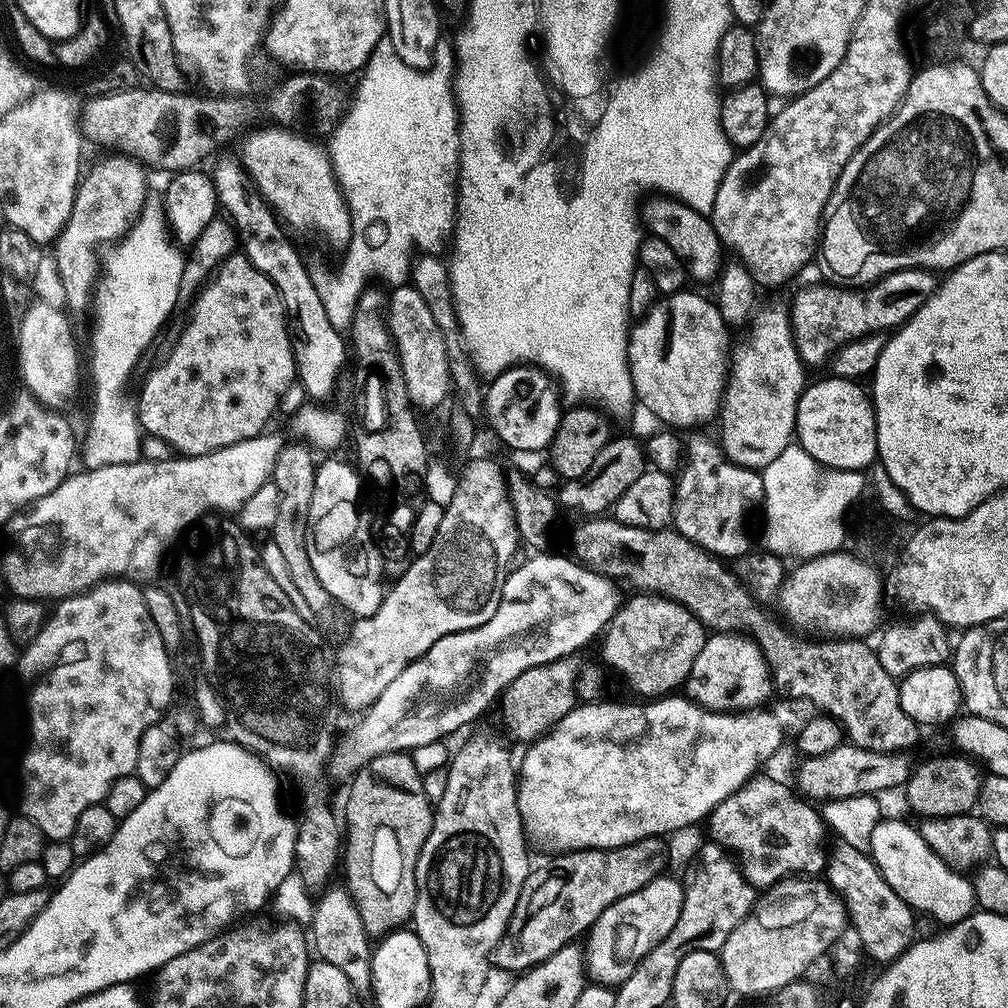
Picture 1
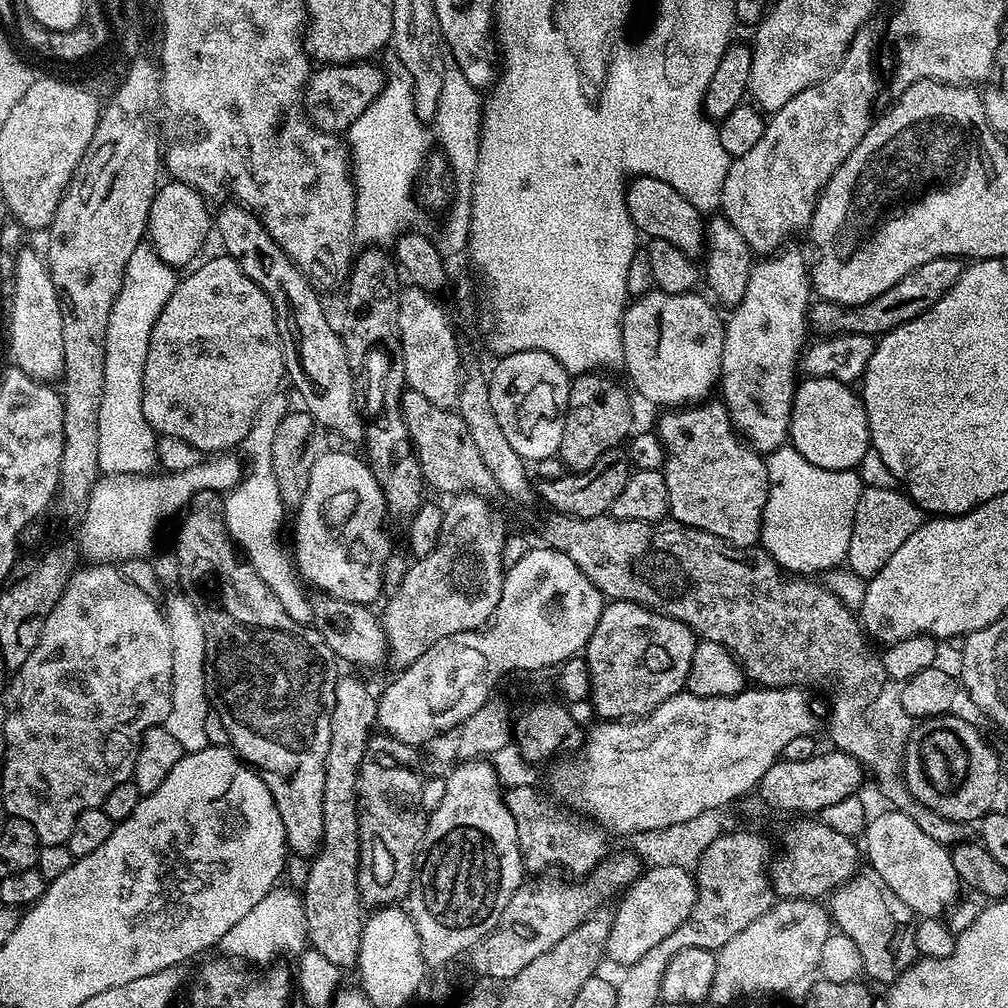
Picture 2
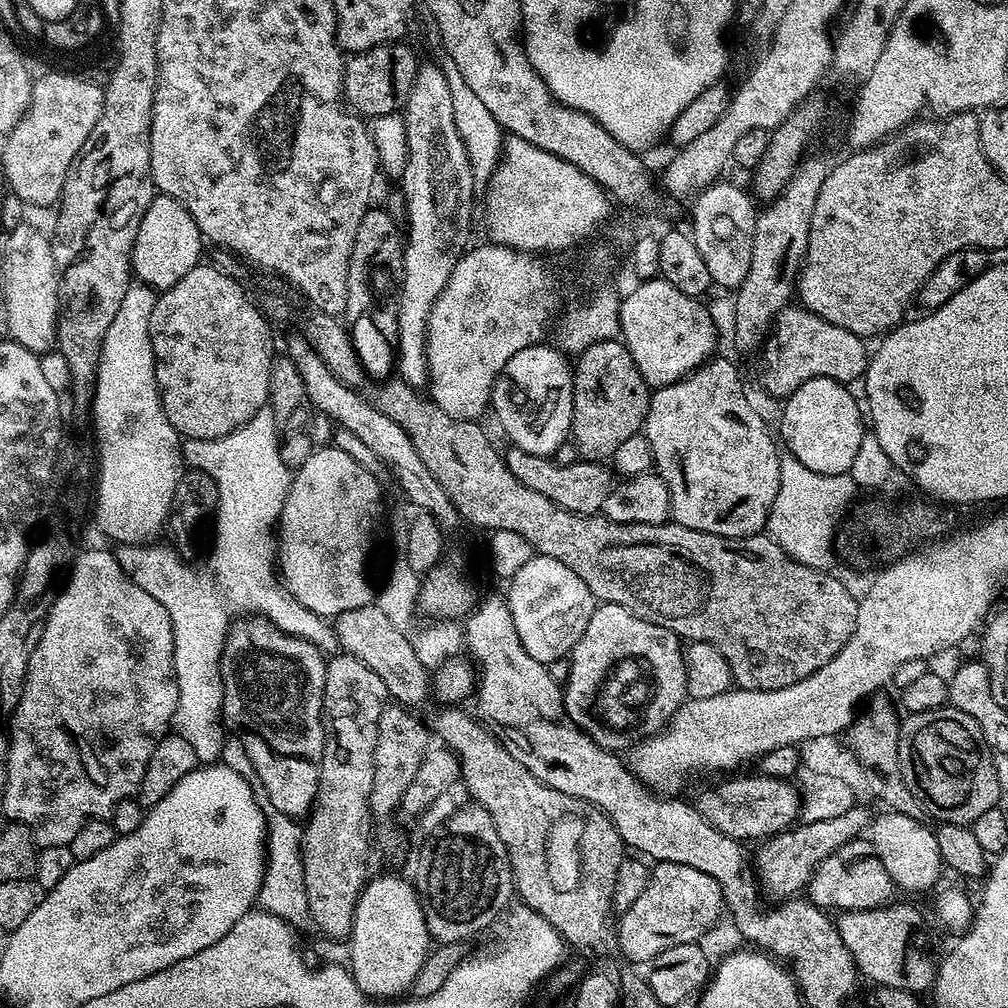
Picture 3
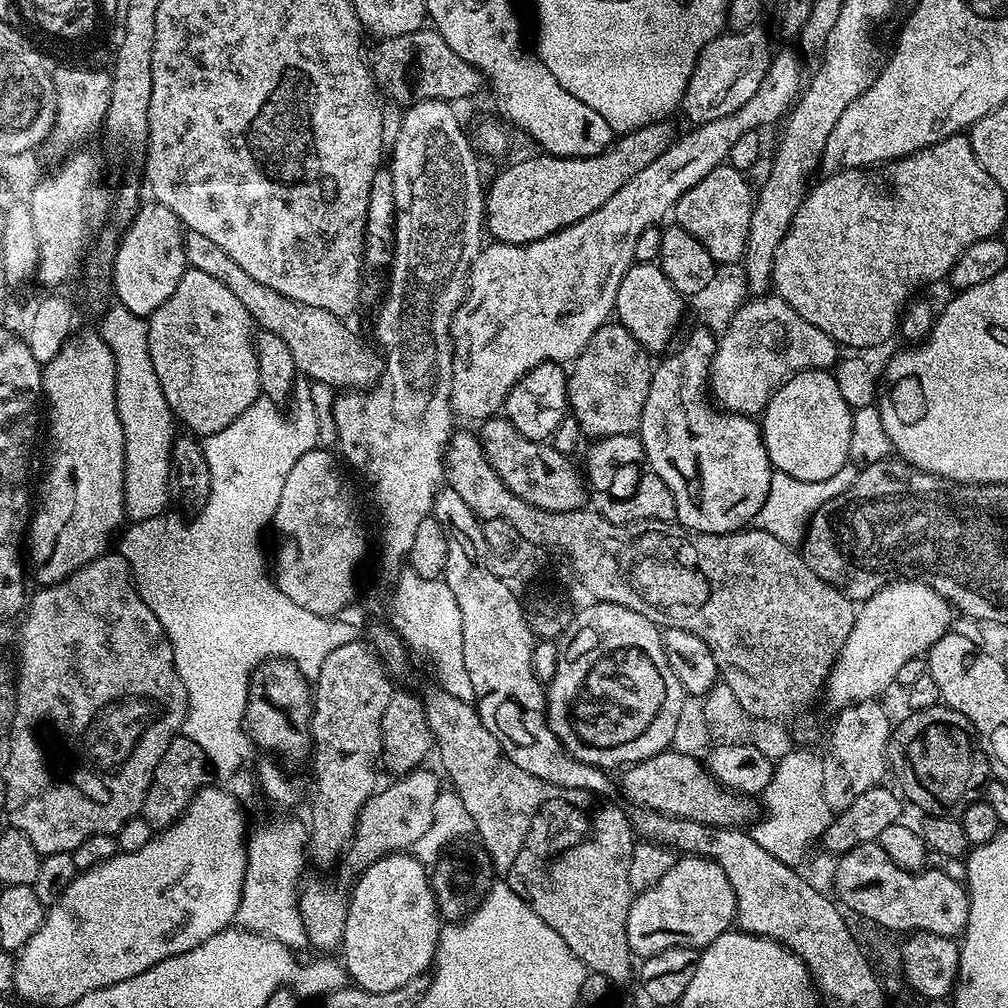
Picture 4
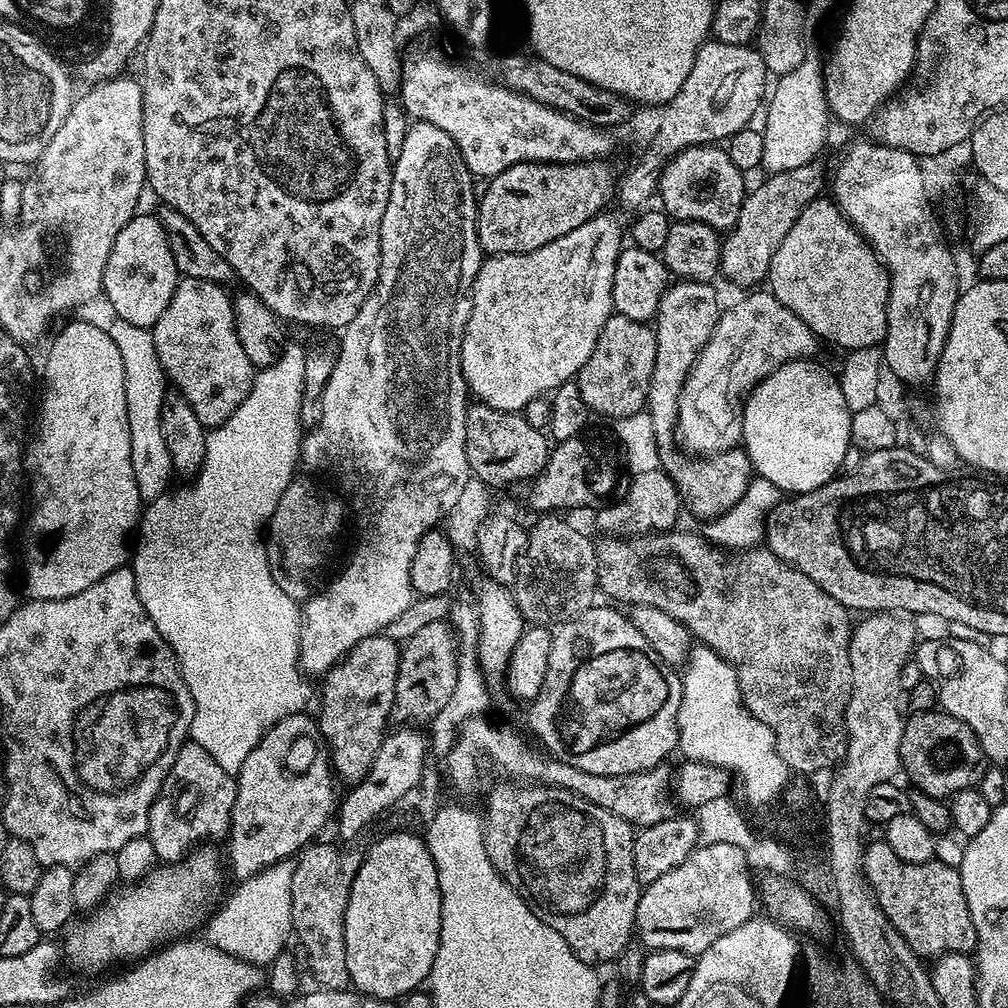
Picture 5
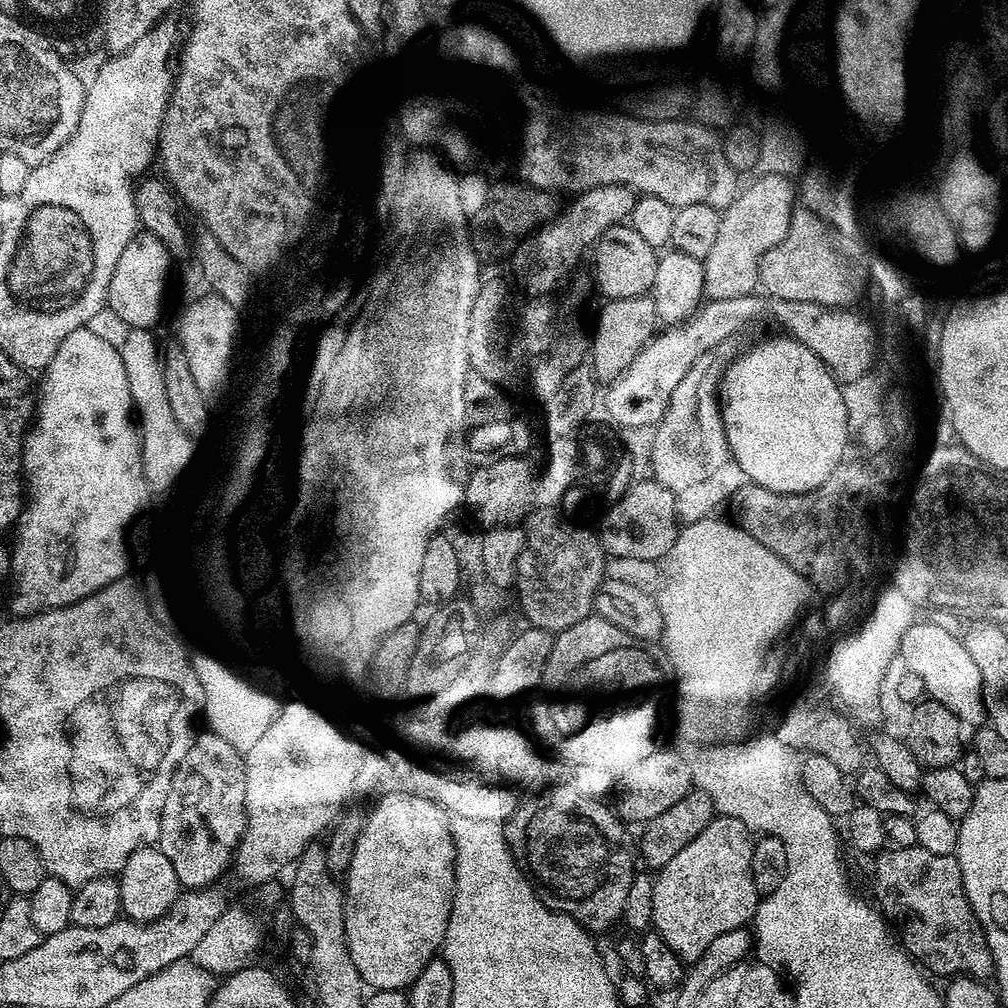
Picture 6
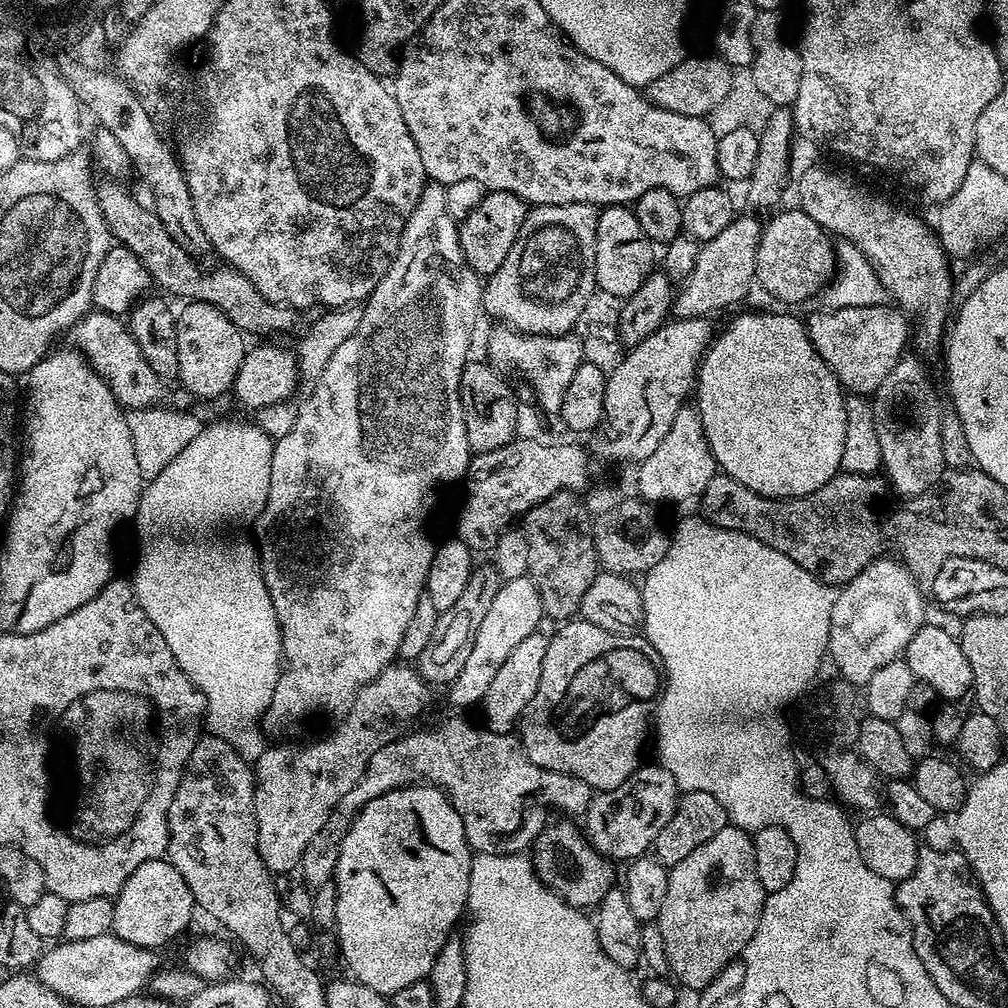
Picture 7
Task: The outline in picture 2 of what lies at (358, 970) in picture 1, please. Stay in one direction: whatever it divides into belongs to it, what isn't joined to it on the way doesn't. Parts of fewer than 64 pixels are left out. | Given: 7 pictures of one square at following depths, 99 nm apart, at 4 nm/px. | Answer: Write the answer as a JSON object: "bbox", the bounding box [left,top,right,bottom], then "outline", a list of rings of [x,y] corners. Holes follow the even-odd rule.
{"bbox":[302,675,377,970],"outline":[[[341,675],[336,682],[336,705],[332,715],[330,750],[324,763],[324,797],[322,842],[311,857],[308,877],[302,887],[306,914],[307,943],[341,970],[355,969],[360,958],[360,943],[365,917],[360,916],[362,901],[358,890],[360,865],[360,806],[356,787],[360,763],[376,725],[377,697],[356,676]]]}

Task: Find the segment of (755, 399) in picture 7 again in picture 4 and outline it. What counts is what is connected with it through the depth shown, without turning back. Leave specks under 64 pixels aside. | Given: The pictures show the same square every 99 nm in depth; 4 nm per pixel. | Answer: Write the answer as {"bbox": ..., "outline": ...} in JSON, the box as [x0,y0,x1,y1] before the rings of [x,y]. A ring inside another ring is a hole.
{"bbox":[762,368,853,482],"outline":[[[815,368],[814,370],[806,370],[805,372],[795,372],[795,374],[768,399],[768,405],[764,408],[762,413],[764,445],[768,451],[768,457],[770,458],[773,469],[777,472],[785,472],[790,478],[800,479],[802,482],[822,482],[824,479],[831,478],[834,474],[838,474],[838,470],[841,470],[842,466],[849,463],[850,460],[848,451],[850,450],[852,416],[853,409],[848,406],[845,398],[842,398],[842,393],[838,390],[838,382],[831,371]]]}

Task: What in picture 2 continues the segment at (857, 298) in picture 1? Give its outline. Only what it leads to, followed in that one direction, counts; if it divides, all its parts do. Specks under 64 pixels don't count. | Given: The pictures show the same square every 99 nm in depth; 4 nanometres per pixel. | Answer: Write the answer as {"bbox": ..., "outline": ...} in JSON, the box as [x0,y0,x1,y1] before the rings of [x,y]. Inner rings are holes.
{"bbox":[810,256,966,337],"outline":[[[947,256],[946,258],[934,258],[931,262],[922,262],[920,268],[915,268],[906,274],[890,290],[878,294],[870,302],[860,304],[856,308],[845,308],[842,304],[829,304],[816,302],[810,308],[810,324],[813,329],[817,328],[821,337],[834,336],[845,332],[861,332],[863,336],[879,337],[885,332],[890,332],[907,320],[915,316],[921,316],[938,298],[942,298],[958,282],[958,278],[964,273],[966,264],[959,256]]]}

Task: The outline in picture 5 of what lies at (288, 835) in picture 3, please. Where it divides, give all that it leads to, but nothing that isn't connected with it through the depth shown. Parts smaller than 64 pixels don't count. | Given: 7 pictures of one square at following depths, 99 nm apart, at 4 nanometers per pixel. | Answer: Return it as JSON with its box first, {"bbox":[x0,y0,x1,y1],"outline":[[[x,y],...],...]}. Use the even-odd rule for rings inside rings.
{"bbox":[204,859,295,966],"outline":[[[291,859],[280,860],[235,885],[236,888],[229,896],[226,904],[209,920],[206,926],[206,934],[204,934],[205,941],[214,945],[216,949],[248,963],[257,966],[270,965],[280,952],[285,951],[286,942],[291,941],[294,934],[292,930],[294,868],[295,863]]]}

